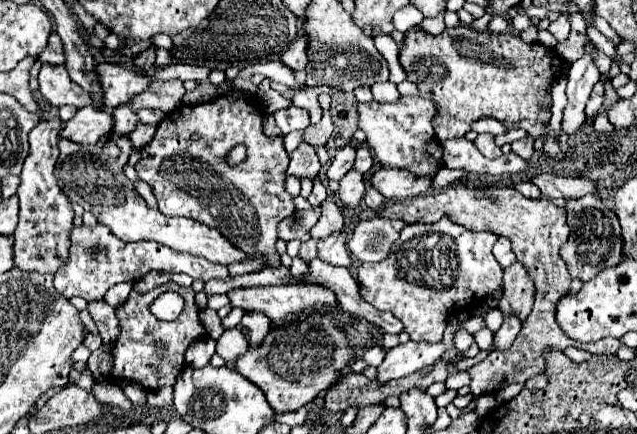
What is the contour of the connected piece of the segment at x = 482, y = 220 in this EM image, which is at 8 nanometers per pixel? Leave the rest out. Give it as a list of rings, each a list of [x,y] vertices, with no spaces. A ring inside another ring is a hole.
[[[450,186],[438,192],[430,192],[428,196],[414,196],[408,200],[390,200],[382,210],[376,212],[380,218],[400,218],[406,224],[428,224],[438,222],[446,216],[450,222],[460,224],[468,230],[488,230],[496,236],[504,236],[512,242],[512,250],[516,258],[524,264],[528,274],[536,284],[536,300],[528,320],[522,322],[522,330],[516,336],[514,344],[506,350],[492,350],[486,360],[468,368],[472,382],[470,390],[472,396],[478,398],[482,394],[492,394],[502,390],[506,384],[524,384],[526,380],[542,374],[546,370],[544,354],[548,350],[566,350],[568,346],[584,348],[590,354],[616,354],[620,340],[616,338],[602,338],[592,344],[580,344],[570,340],[560,332],[556,324],[556,300],[568,294],[570,290],[570,274],[566,270],[564,260],[558,256],[558,250],[568,242],[568,224],[566,224],[566,210],[558,208],[546,200],[530,200],[518,194],[514,188],[506,186],[490,186],[490,188],[464,188],[464,186]]]

